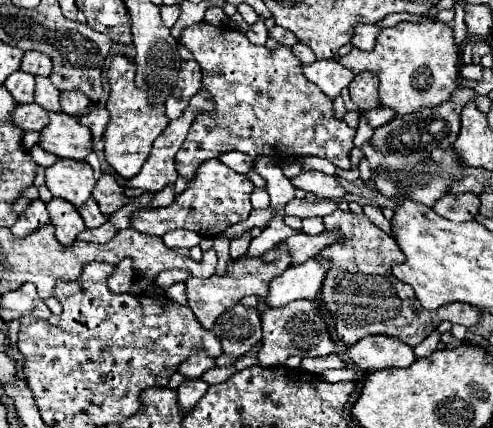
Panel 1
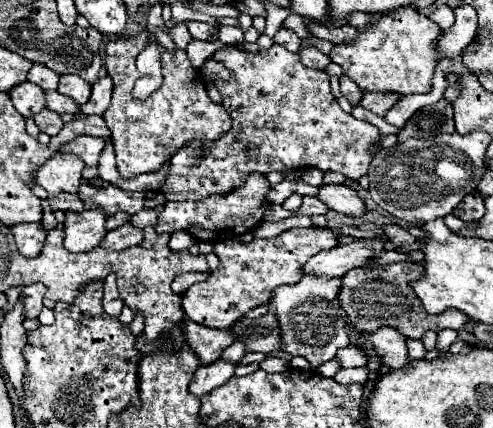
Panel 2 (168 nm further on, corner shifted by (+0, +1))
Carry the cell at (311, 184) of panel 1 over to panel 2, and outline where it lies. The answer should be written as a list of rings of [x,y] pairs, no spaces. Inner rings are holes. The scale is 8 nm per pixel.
[[[320,185],[318,187],[318,199],[324,201],[330,209],[352,215],[352,217],[362,217],[366,211],[366,205],[358,197],[358,193],[352,187],[346,185]]]

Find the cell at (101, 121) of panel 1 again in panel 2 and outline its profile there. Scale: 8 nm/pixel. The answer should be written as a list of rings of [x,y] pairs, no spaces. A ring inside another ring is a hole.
[[[104,77],[98,79],[96,85],[92,85],[92,95],[90,99],[80,107],[84,115],[102,115],[112,101],[112,79]]]

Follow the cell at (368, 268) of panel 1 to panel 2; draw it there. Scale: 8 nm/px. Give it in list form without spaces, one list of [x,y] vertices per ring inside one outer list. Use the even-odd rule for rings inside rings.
[[[368,261],[362,267],[350,269],[346,275],[342,275],[342,287],[340,287],[340,307],[346,311],[350,325],[360,333],[374,333],[380,327],[392,327],[398,329],[404,337],[422,339],[428,329],[442,331],[442,329],[462,329],[468,321],[468,315],[450,308],[440,315],[424,313],[424,307],[420,305],[420,299],[408,285],[408,281],[416,281],[416,277],[424,275],[424,267],[414,261],[400,261],[392,265],[380,265],[376,261]]]

